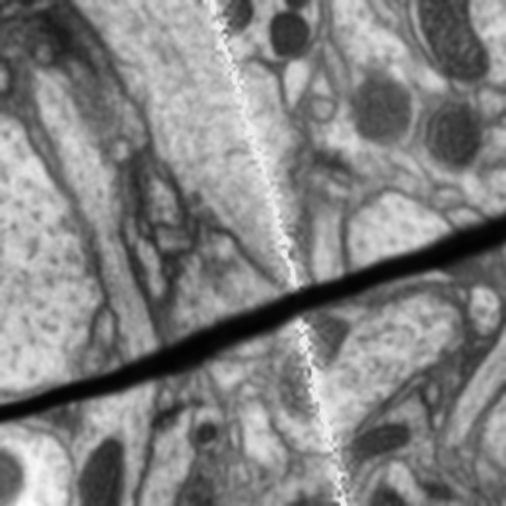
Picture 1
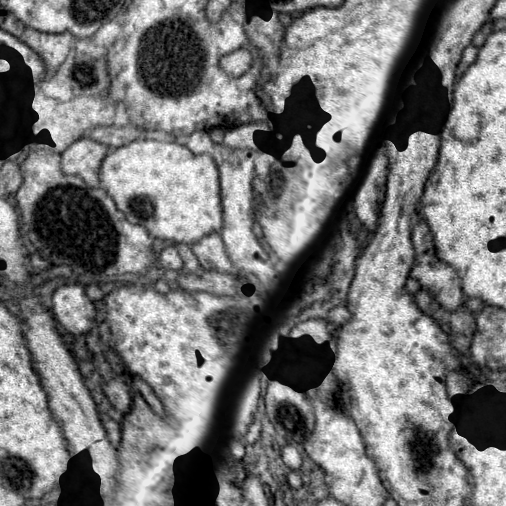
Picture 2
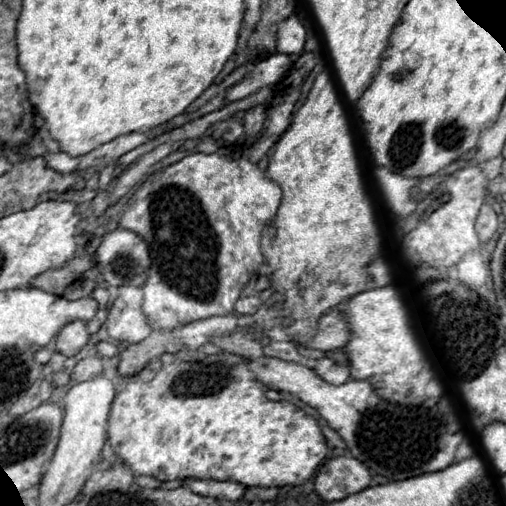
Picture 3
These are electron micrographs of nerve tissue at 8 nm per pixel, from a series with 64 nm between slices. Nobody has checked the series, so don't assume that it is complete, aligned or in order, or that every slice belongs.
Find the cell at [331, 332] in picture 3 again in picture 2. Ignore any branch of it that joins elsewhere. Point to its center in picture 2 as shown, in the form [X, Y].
[210, 254]

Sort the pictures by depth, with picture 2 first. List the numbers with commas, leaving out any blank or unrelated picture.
2, 1, 3

